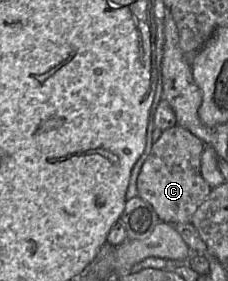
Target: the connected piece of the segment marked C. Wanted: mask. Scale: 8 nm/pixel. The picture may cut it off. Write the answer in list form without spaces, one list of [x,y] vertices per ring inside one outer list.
[[[175,125],[163,131],[137,177],[138,196],[148,202],[160,221],[178,224],[190,223],[211,187],[201,175],[200,163],[205,144],[187,129]]]

